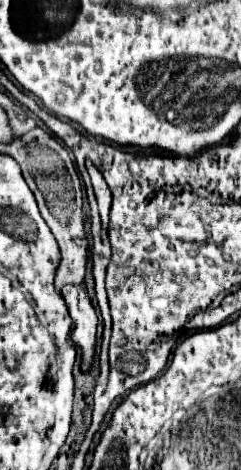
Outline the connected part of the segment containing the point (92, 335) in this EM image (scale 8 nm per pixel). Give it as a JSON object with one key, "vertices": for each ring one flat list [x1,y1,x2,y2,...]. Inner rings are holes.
{"vertices":[[66,285,62,291,62,297,68,305,70,317,74,321,74,329,72,329,72,341,74,345,80,347,82,351,82,365,80,369,84,373,88,373,92,369,92,361,94,361,94,349,96,349,96,311,90,303,90,297,84,289,84,285]]}

